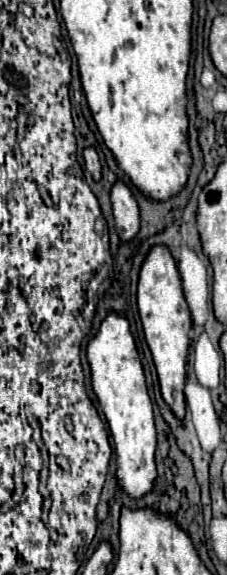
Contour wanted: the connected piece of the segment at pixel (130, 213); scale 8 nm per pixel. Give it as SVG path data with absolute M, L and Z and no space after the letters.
M123 181L113 183L111 203L113 203L115 227L121 241L131 241L139 231L139 207L131 189Z

